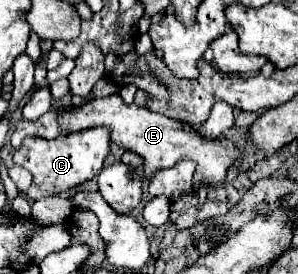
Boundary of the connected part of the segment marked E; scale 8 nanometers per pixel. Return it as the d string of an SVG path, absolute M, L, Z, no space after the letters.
M119 95L99 97L99 99L85 103L83 107L69 107L59 115L59 125L63 129L67 129L69 133L91 129L91 127L111 127L111 141L113 143L143 157L143 177L145 179L155 175L159 169L173 167L177 163L177 159L189 157L197 163L197 169L193 175L195 189L221 183L227 175L227 169L241 157L241 149L233 141L229 141L225 137L207 139L207 137L199 135L197 129L189 127L183 121L149 111L147 107L137 107L135 103L125 105Z

